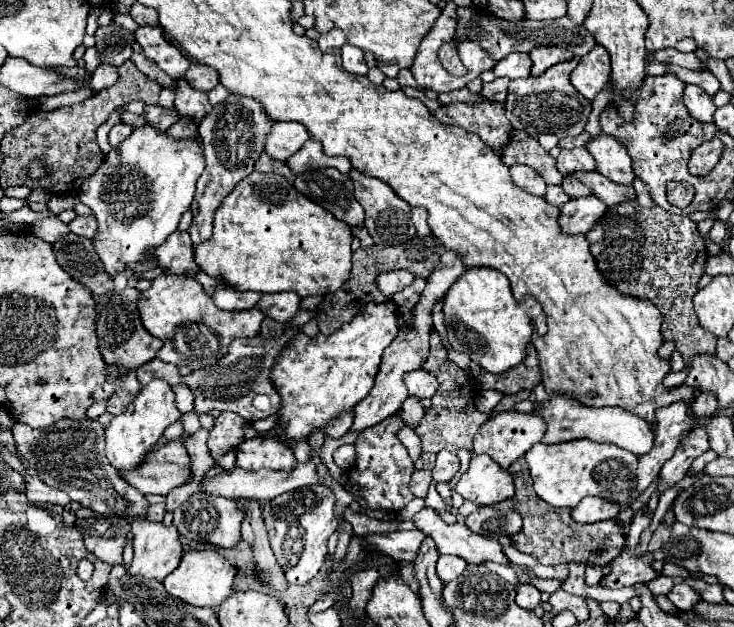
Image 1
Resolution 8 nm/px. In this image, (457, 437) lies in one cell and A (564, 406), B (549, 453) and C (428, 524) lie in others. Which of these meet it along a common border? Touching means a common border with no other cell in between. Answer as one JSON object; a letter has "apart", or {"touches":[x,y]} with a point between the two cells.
{"A":"apart","B":"apart","C":"apart"}

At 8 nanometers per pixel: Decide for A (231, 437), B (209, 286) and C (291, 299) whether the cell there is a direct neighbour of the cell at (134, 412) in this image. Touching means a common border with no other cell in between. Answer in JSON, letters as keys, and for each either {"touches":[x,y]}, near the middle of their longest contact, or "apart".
{"A":"apart","B":"apart","C":"apart"}

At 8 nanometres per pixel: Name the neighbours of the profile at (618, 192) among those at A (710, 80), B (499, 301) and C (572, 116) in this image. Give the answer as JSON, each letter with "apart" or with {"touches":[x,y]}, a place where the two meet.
{"A":"apart","B":"apart","C":"apart"}

